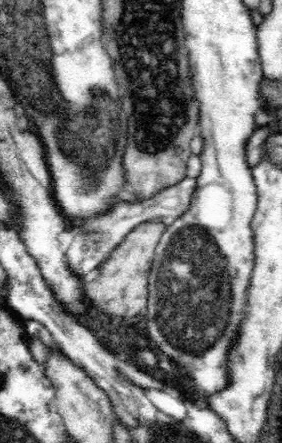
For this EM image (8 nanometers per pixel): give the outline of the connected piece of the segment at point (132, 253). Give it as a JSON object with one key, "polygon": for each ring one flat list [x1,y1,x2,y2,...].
{"polygon":[[144,222,126,235,126,239,112,251,112,255,104,260,102,275,96,281,88,281,83,287,92,305,115,320,118,320,119,315,124,318,144,314,148,308,148,274,152,269,156,247,168,226,168,222]]}

